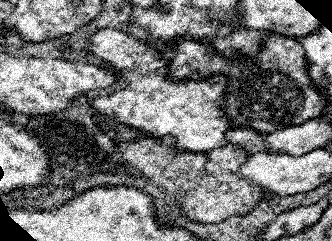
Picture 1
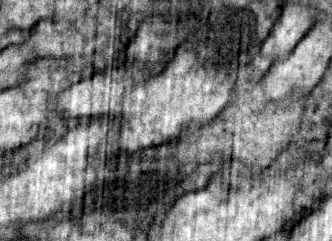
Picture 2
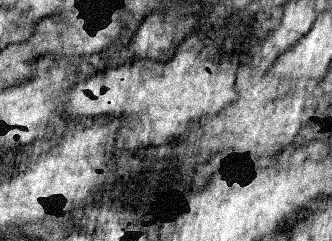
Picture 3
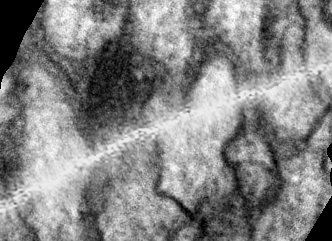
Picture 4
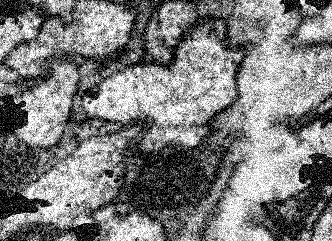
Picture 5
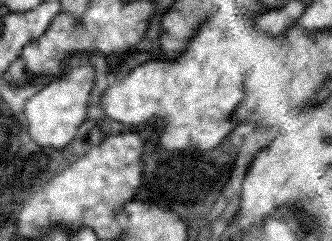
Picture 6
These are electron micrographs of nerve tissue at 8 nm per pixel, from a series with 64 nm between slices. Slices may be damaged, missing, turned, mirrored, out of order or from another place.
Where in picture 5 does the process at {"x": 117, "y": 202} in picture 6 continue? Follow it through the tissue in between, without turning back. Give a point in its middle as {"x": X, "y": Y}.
{"x": 64, "y": 199}

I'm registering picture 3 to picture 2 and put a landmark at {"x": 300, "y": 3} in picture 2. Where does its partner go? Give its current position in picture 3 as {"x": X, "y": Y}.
{"x": 300, "y": 3}

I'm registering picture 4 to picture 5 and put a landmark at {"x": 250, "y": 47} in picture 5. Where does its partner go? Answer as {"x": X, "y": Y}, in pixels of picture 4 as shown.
{"x": 200, "y": 231}

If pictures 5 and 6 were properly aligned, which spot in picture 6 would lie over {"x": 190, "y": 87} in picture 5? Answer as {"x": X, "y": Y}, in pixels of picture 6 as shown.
{"x": 197, "y": 88}

